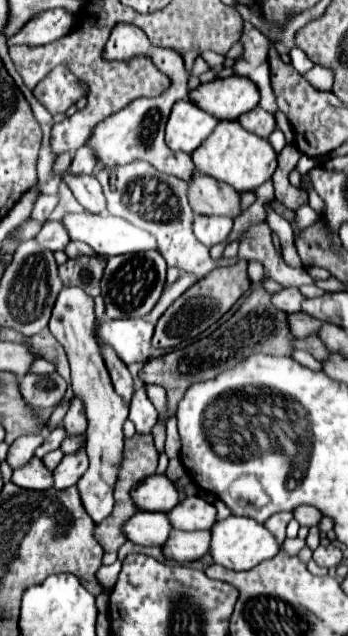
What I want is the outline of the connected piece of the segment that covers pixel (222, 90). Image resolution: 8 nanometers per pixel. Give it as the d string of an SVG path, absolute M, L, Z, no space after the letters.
M231 75L199 85L191 91L191 101L219 121L237 119L259 105L259 89L251 79Z

